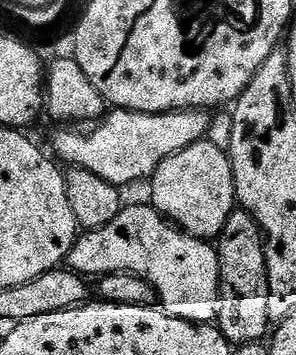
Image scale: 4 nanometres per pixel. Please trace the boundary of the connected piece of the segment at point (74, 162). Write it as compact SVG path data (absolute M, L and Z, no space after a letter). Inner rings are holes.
M116 108L105 113L89 134L84 130L60 128L64 130L53 136L52 146L61 163L69 162L69 167L89 170L94 172L94 176L102 176L102 180L110 185L125 188L131 182L151 179L153 172L167 158L201 141L212 126L212 118L208 114L211 113L204 108L171 110L169 114L143 114L137 110Z

